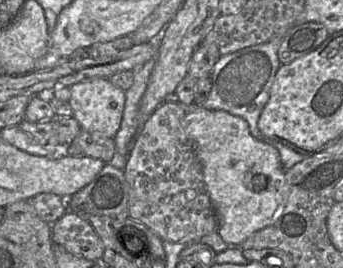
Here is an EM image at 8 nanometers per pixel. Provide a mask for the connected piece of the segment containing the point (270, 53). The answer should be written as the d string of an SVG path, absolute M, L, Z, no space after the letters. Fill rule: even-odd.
M277 36L269 42L220 56L212 70L211 91L201 106L209 110L223 110L243 118L248 123L252 136L266 142L264 141L264 135L259 130L258 120L269 100L271 86L281 66L278 58L278 48L282 40L281 36Z

